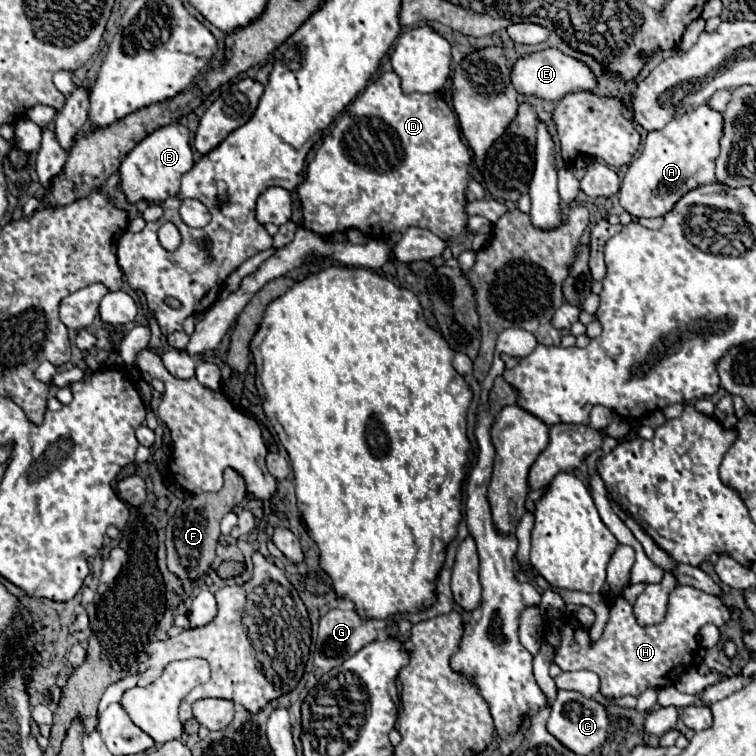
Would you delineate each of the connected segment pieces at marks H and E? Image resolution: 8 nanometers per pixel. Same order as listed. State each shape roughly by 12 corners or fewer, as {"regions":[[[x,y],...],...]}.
{"regions":[[[692,586],[658,626],[616,598],[598,642],[568,618],[554,662],[592,670],[610,698],[664,688],[692,664],[704,624],[732,610]],[[558,48],[518,58],[510,76],[518,94],[548,102],[596,90],[584,62]]]}

